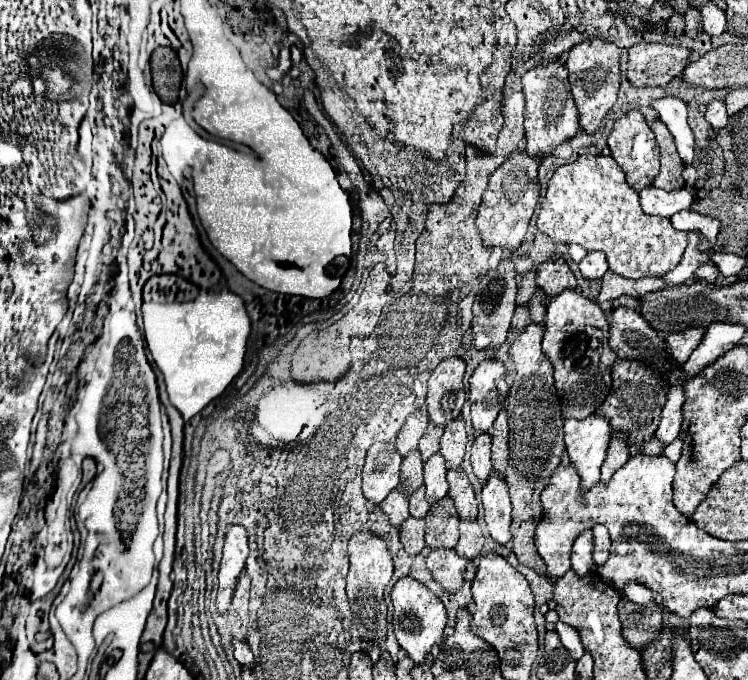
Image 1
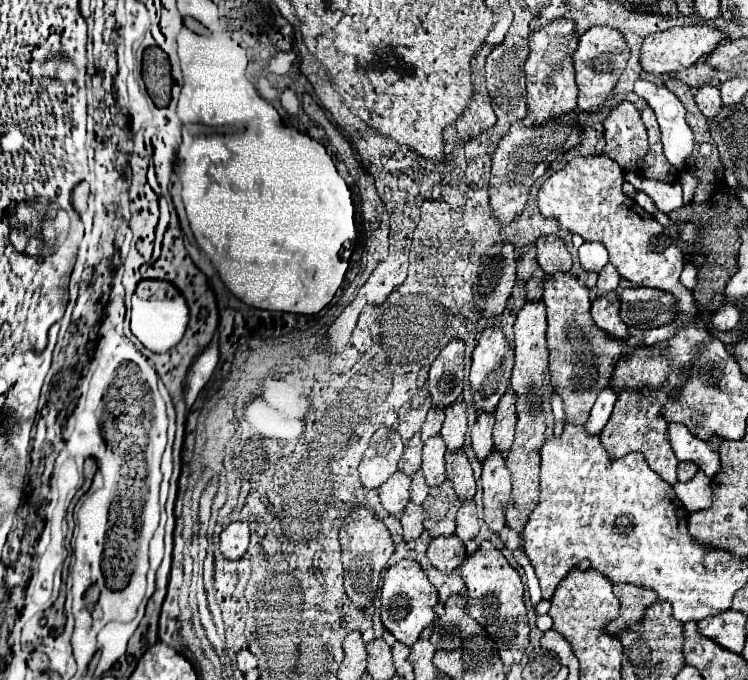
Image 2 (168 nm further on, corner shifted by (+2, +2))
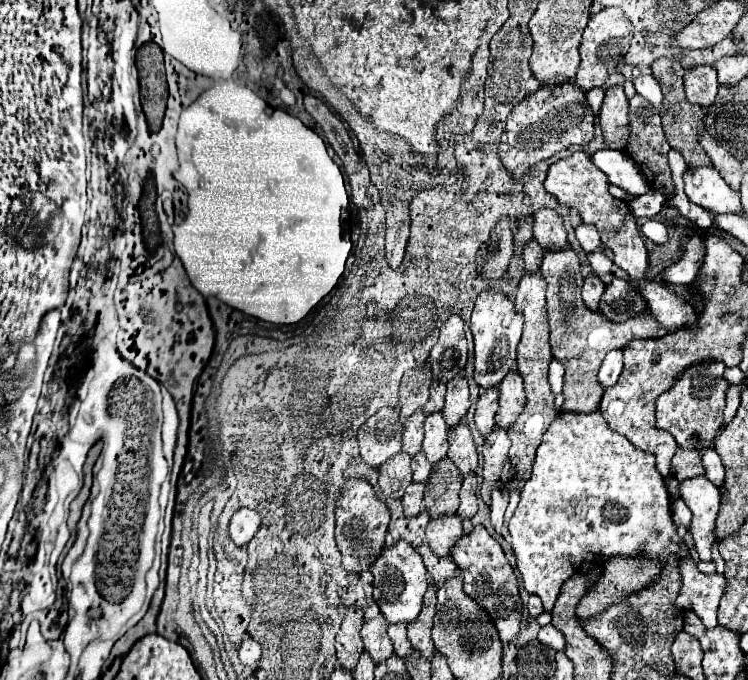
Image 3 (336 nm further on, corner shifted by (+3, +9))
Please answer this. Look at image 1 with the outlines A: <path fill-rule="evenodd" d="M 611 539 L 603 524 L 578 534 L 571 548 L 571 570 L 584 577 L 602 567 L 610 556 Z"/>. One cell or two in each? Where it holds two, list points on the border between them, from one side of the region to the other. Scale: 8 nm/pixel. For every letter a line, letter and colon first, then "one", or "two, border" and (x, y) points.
A: two, border (591, 529), (594, 542), (592, 560), (596, 567)

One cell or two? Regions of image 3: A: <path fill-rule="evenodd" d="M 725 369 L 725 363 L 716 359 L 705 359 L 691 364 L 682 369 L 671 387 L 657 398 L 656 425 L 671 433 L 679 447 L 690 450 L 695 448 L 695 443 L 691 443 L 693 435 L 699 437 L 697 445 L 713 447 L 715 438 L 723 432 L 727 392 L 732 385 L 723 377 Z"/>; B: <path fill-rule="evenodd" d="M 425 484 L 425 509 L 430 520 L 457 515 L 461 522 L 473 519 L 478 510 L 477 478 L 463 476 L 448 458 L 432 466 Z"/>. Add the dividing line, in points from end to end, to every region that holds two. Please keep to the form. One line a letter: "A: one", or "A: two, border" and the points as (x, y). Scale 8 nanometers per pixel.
A: one
B: two, border (464, 476), (458, 492), (459, 504), (456, 514)

